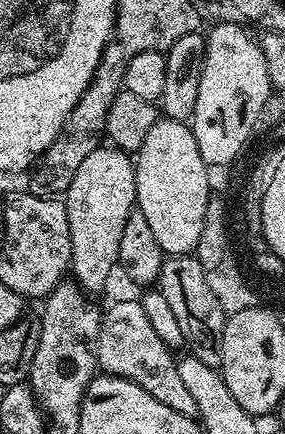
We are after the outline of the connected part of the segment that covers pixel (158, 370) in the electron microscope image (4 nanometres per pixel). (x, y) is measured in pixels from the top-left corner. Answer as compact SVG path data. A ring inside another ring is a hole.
M139 300L116 301L103 314L100 323L100 342L96 348L96 364L105 374L124 377L130 383L138 383L142 391L150 391L158 403L166 403L170 411L178 411L178 415L196 417L196 404L190 396L186 383L182 383L182 375L178 375L177 358L173 350L158 339L150 319L146 319L146 311L142 311Z

